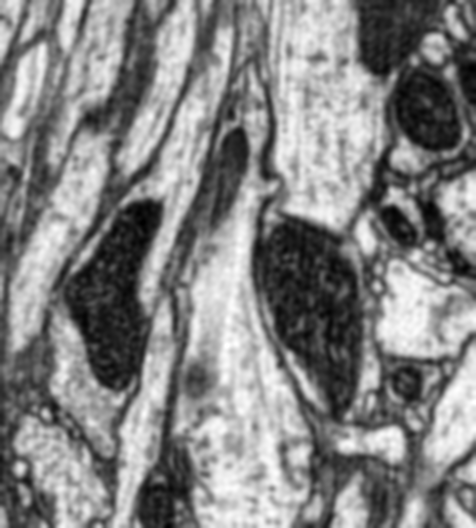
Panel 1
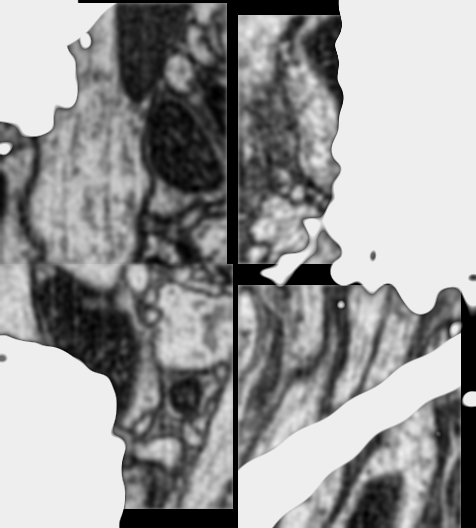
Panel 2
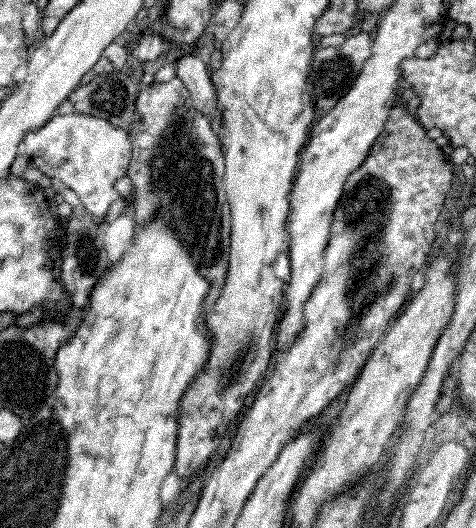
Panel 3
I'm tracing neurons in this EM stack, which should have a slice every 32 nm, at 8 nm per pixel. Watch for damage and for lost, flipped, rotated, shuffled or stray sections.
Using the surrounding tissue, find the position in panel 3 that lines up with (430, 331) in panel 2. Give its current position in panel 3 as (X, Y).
(196, 471)

